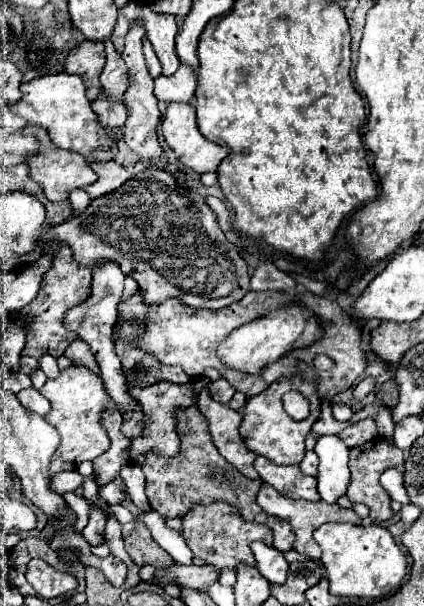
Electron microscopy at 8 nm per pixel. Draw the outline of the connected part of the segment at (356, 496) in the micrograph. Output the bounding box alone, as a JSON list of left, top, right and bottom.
[347,438,405,522]

